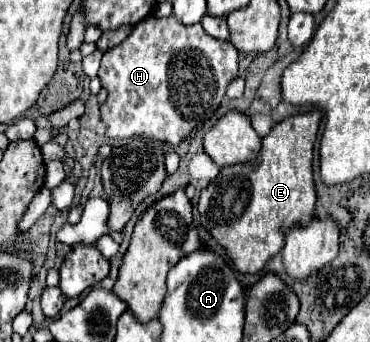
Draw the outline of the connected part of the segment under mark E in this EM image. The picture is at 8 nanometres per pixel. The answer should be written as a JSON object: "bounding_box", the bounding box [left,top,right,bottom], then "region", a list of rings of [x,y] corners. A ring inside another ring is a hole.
{"bounding_box":[201,112,321,272],"region":[[[305,112],[277,122],[263,138],[259,156],[253,162],[223,168],[201,192],[201,224],[227,250],[239,272],[259,272],[265,262],[283,248],[285,232],[293,224],[307,224],[315,214],[313,144],[321,112]]]}

